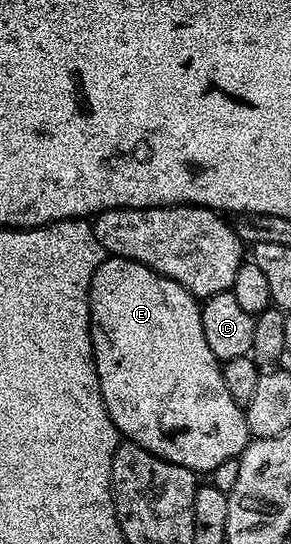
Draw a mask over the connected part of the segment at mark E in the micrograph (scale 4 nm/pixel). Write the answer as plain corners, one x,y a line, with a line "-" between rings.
107,256
97,268
97,272
93,272
93,280
89,288
89,308
91,309
91,347
95,357
97,376
101,384
101,396
105,400
108,416
111,417
113,424
126,441
136,442
141,449
148,450
161,460
181,464
196,472
202,472
202,470
210,472
213,468
217,468
217,464
238,458
243,453
243,449
249,441
247,415
244,407
238,406
233,400
233,396
229,396
229,388
225,388
222,365
213,356
213,351
205,340
205,330
201,324
201,306
195,295
190,294
181,284
177,284
177,280
169,280
169,276
161,276
145,264
134,262
128,258

